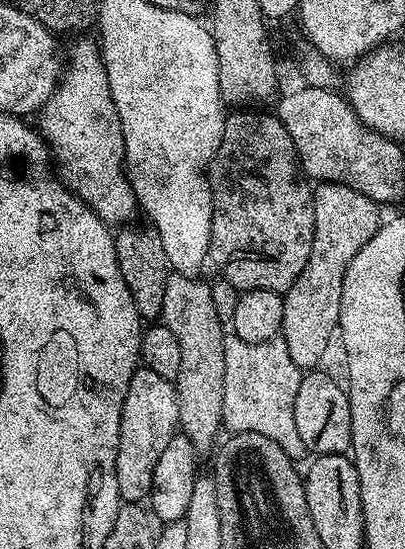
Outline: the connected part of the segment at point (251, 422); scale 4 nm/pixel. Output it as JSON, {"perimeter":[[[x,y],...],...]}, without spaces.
{"perimeter":[[[232,332],[224,336],[223,427],[229,433],[259,432],[300,462],[308,451],[297,431],[295,400],[303,371],[292,360],[281,335],[261,344],[247,344]]]}

